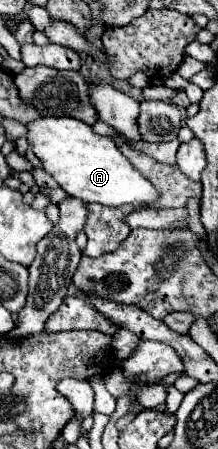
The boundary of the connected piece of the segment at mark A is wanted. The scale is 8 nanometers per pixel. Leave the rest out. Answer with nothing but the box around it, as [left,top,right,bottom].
[27,116,161,208]

